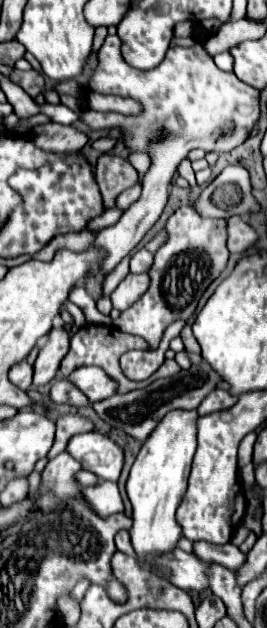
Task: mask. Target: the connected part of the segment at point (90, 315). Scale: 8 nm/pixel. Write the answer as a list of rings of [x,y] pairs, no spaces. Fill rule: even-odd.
[[[78,286],[78,288],[72,290],[70,300],[82,308],[88,324],[90,324],[90,322],[94,322],[94,324],[110,324],[110,318],[102,316],[102,314],[96,310],[96,300],[94,300],[82,286]]]

